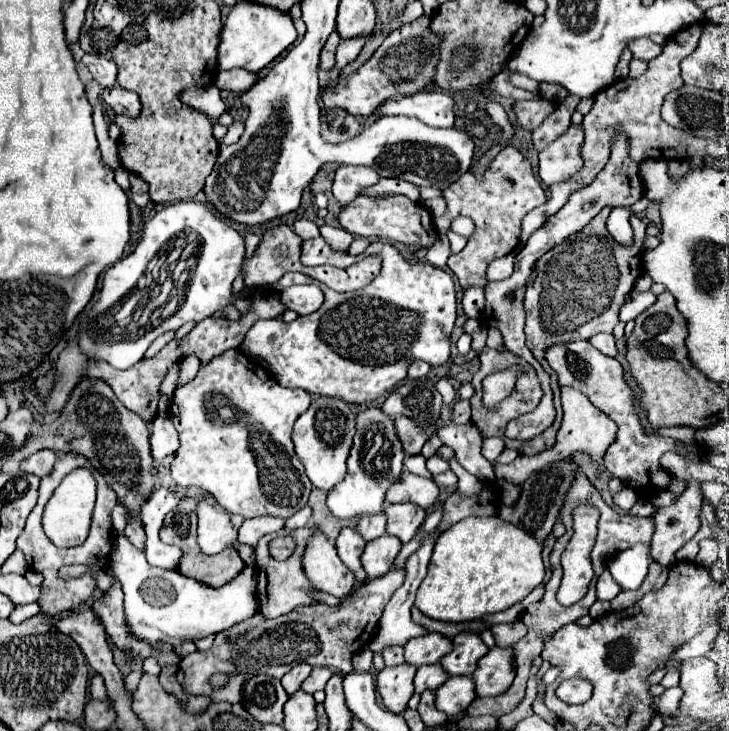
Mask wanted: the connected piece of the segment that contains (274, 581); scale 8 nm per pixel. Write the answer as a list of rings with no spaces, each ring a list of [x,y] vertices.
[[[308,525],[308,527],[300,527],[300,529],[294,529],[294,531],[282,531],[282,535],[292,535],[296,539],[296,551],[292,553],[290,559],[286,561],[276,561],[270,557],[268,553],[268,543],[272,539],[272,535],[264,535],[258,545],[254,547],[256,551],[256,569],[258,569],[258,575],[260,575],[260,583],[258,583],[258,601],[260,601],[260,613],[266,617],[266,619],[274,619],[274,617],[280,617],[284,613],[290,613],[294,611],[296,607],[304,607],[304,605],[318,605],[320,601],[312,597],[312,591],[316,591],[310,583],[308,583],[308,577],[304,575],[304,569],[302,569],[302,555],[304,555],[304,543],[308,543],[308,539],[316,533],[316,527]]]

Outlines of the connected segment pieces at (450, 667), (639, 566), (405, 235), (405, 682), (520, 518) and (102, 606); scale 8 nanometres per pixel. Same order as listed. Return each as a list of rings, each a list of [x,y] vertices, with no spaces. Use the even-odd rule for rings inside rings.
[[[472,631],[458,633],[452,639],[452,643],[454,643],[454,649],[448,655],[444,655],[444,659],[440,661],[444,671],[452,677],[454,675],[472,675],[478,667],[478,661],[488,653],[488,647],[480,639],[480,635]]]
[[[636,543],[636,547],[614,555],[608,563],[608,571],[622,589],[636,589],[648,575],[648,567],[652,561],[654,559],[650,555],[650,547],[644,543]]]
[[[358,195],[356,199],[342,209],[338,215],[338,220],[353,236],[362,236],[366,239],[388,239],[394,243],[404,243],[406,247],[418,245],[418,255],[420,261],[424,261],[428,249],[436,243],[438,231],[434,231],[432,219],[428,219],[428,229],[422,225],[422,213],[424,207],[418,203],[412,203],[404,195],[384,195],[384,197],[368,197],[368,195]]]
[[[402,663],[396,667],[384,667],[378,673],[376,679],[376,691],[382,697],[382,703],[388,711],[392,713],[402,713],[410,701],[410,697],[414,695],[414,679],[416,667]]]
[[[564,459],[564,461],[556,461],[556,463],[550,463],[548,467],[540,469],[540,471],[534,471],[522,485],[522,495],[520,499],[512,505],[512,507],[506,507],[502,505],[498,509],[498,515],[504,519],[504,521],[510,521],[514,523],[516,527],[528,531],[530,535],[534,535],[536,539],[544,541],[550,533],[552,533],[552,527],[554,523],[560,519],[560,509],[564,505],[564,497],[568,493],[568,487],[574,483],[576,479],[576,471],[580,467],[572,461],[572,459]]]
[[[117,580],[102,597],[98,597],[92,603],[92,609],[98,613],[100,621],[104,623],[105,631],[110,636],[112,644],[124,652],[133,653],[134,659],[144,660],[153,656],[160,666],[179,664],[181,658],[173,650],[168,652],[154,650],[130,633],[130,627],[124,615],[124,594],[120,586]]]

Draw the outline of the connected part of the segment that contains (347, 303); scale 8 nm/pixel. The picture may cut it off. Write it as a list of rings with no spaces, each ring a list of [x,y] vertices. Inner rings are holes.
[[[371,243],[363,255],[378,255],[382,259],[382,269],[368,287],[354,293],[336,293],[324,283],[300,273],[288,273],[278,283],[266,285],[272,291],[280,292],[290,285],[314,283],[324,291],[322,307],[312,315],[298,317],[292,323],[284,323],[281,318],[261,319],[246,333],[244,347],[264,359],[266,369],[270,369],[280,385],[300,387],[316,395],[338,397],[346,403],[372,403],[382,393],[394,389],[402,379],[406,379],[406,371],[412,361],[422,359],[430,365],[442,365],[448,361],[450,333],[456,321],[456,291],[452,277],[444,269],[428,263],[406,261],[390,243]]]

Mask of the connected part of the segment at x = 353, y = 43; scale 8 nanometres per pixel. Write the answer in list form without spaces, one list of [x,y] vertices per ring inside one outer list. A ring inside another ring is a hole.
[[[360,35],[360,39],[346,39],[338,45],[338,51],[336,51],[336,69],[342,69],[344,65],[348,65],[350,61],[354,61],[362,47],[366,45],[366,35]]]

